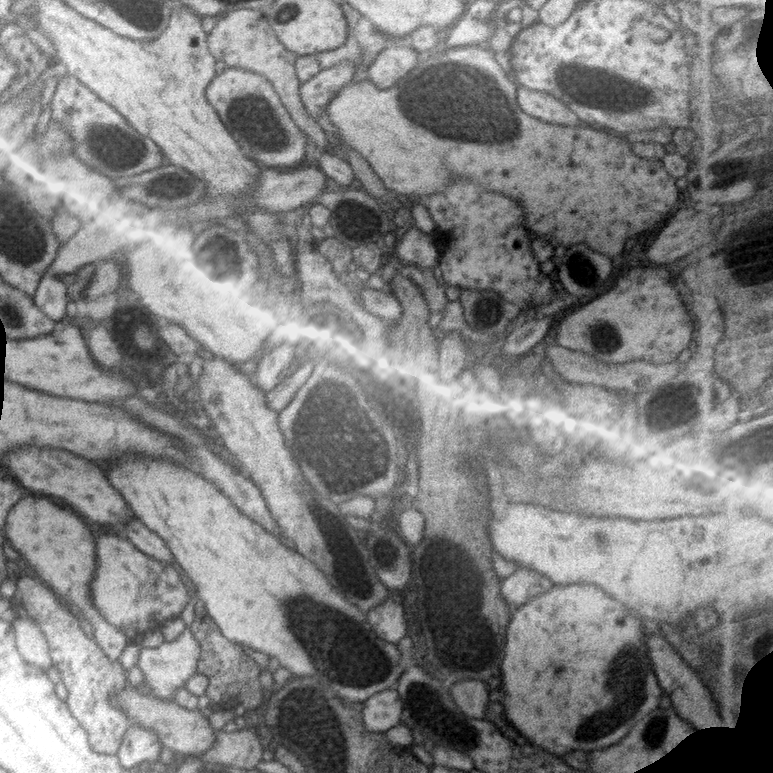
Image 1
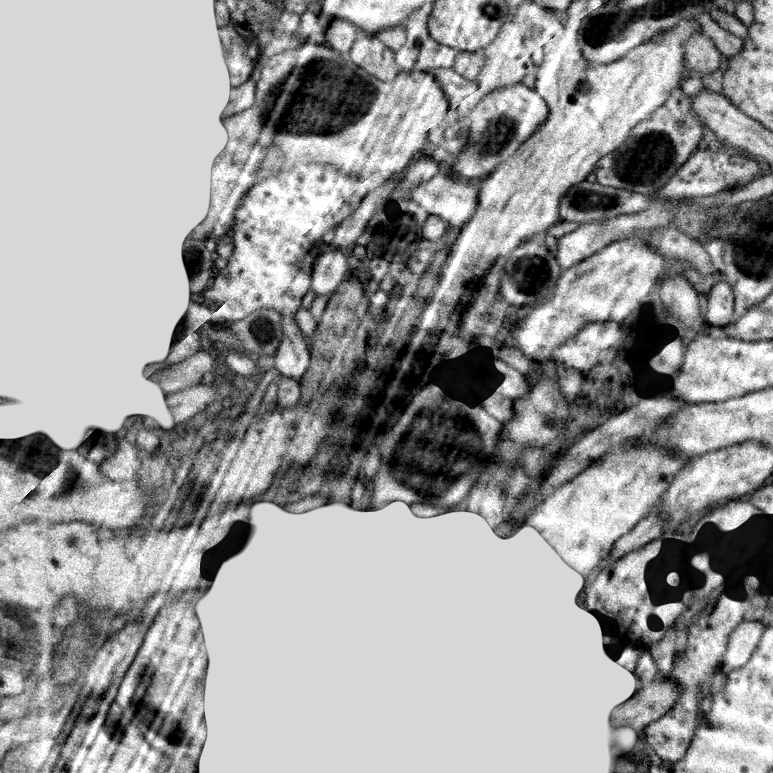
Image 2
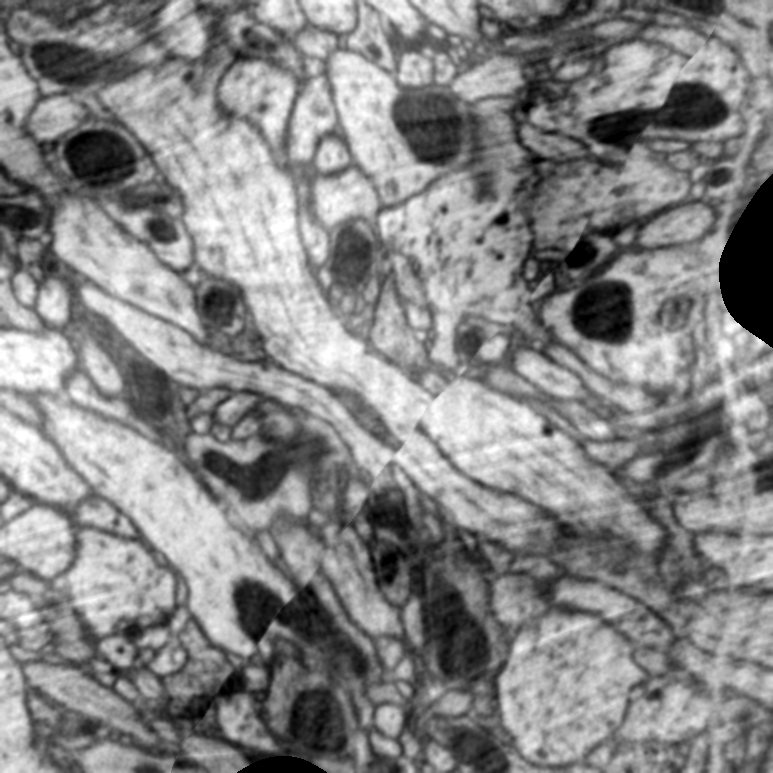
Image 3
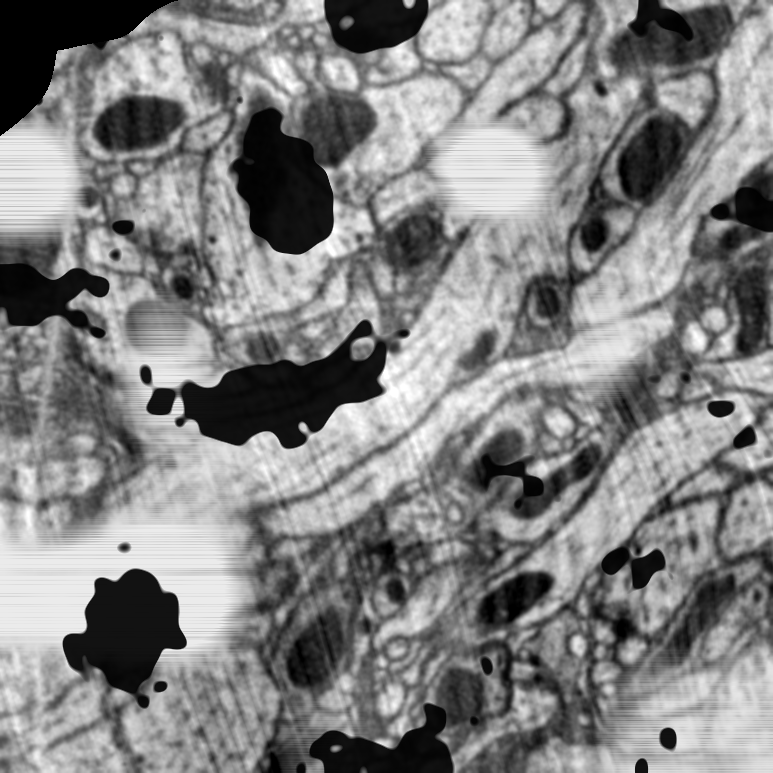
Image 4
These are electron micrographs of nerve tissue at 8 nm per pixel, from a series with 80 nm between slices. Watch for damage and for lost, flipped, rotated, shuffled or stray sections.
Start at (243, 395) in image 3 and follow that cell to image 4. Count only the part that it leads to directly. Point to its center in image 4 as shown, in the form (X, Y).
(557, 421)

